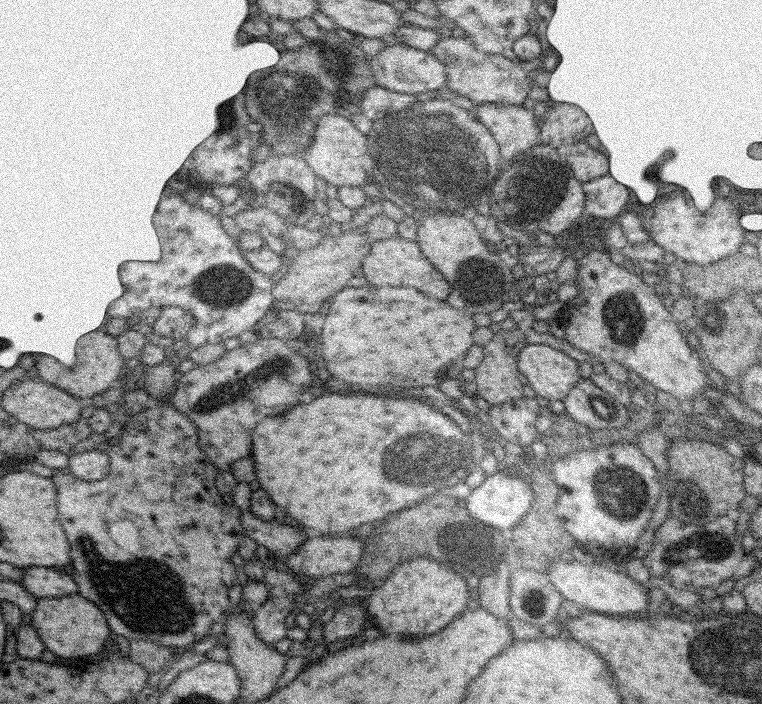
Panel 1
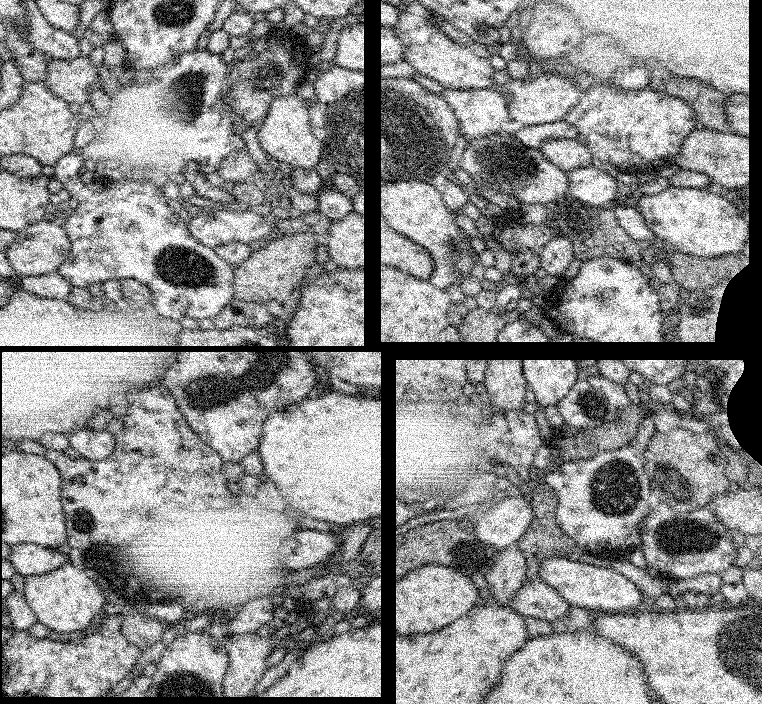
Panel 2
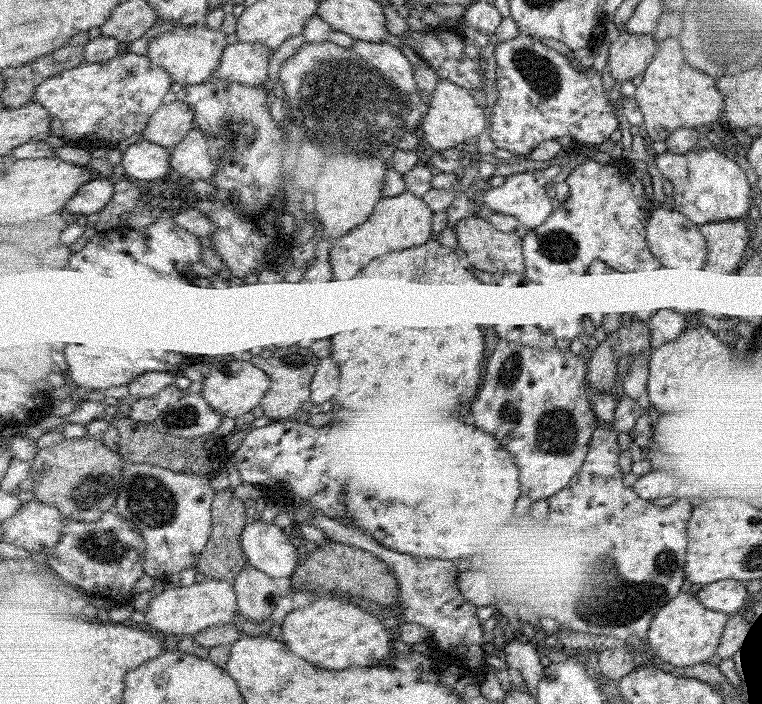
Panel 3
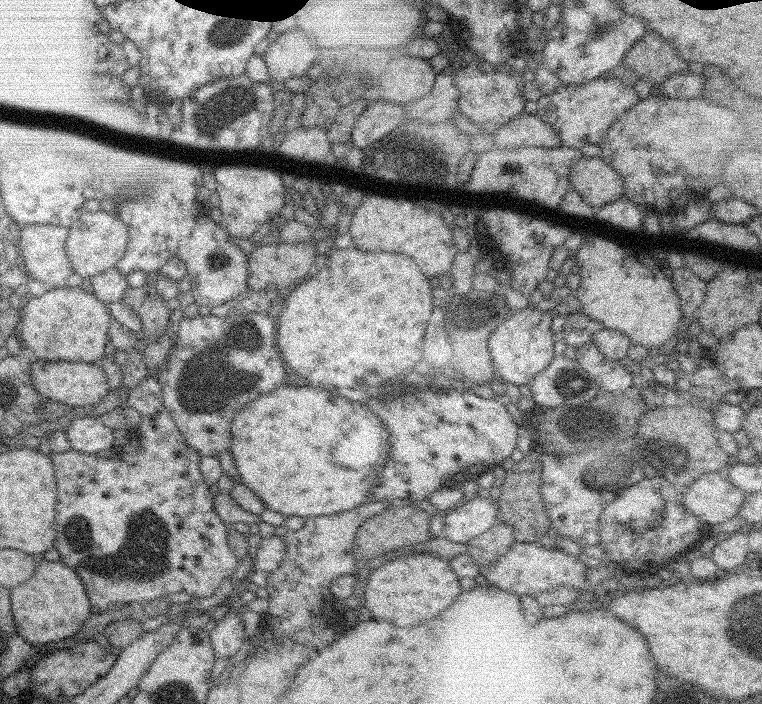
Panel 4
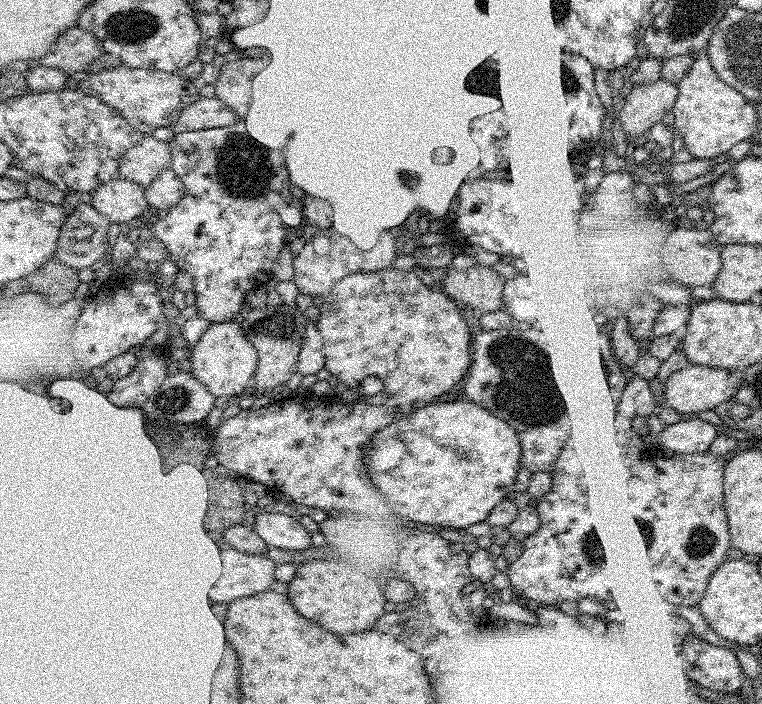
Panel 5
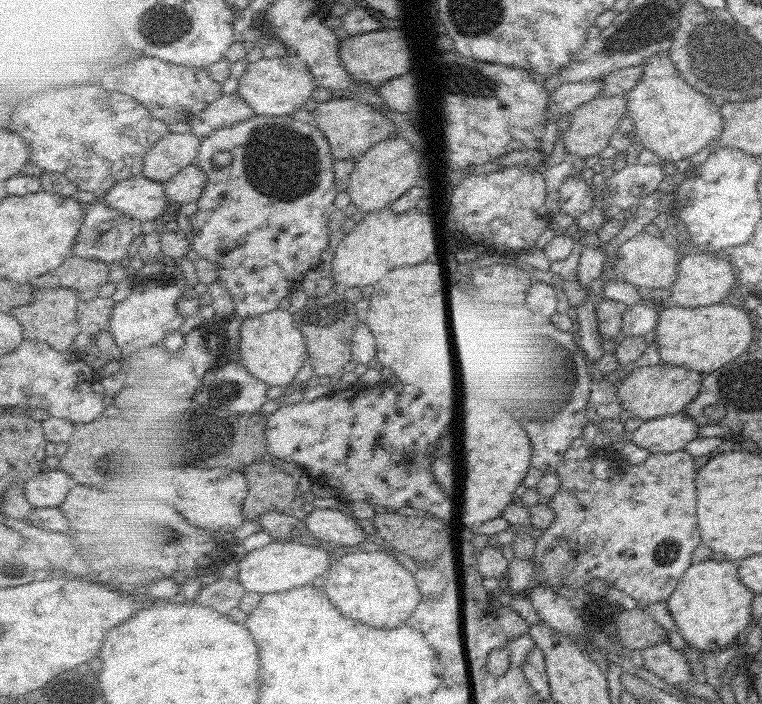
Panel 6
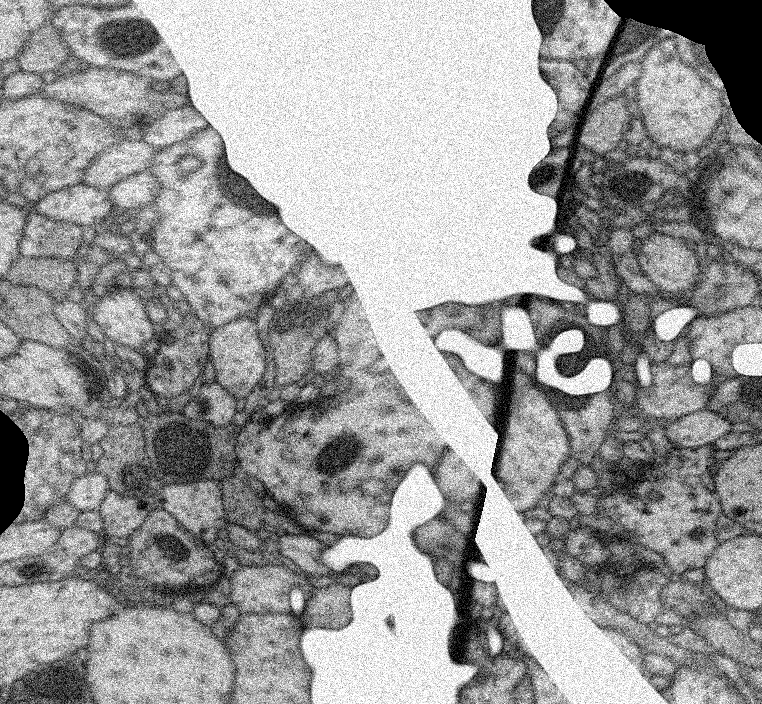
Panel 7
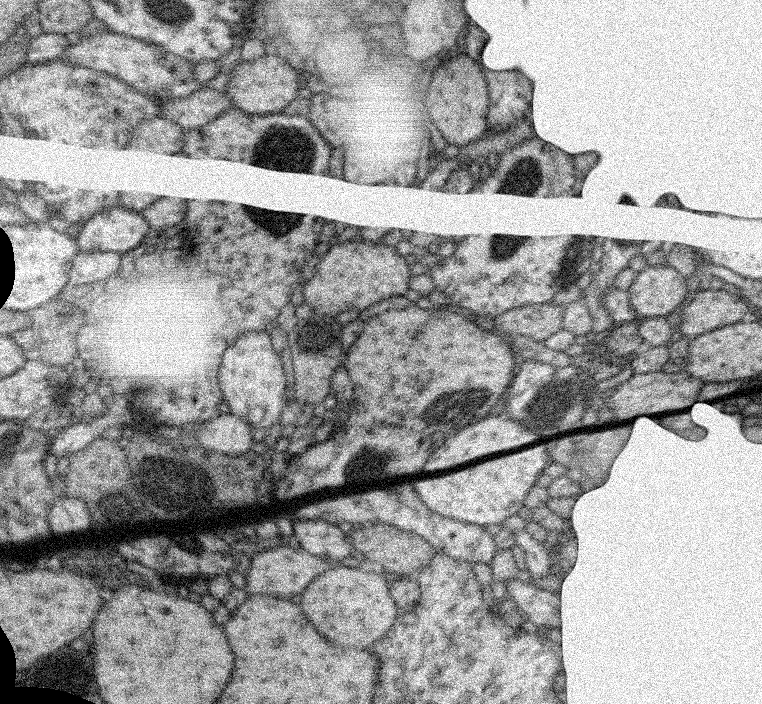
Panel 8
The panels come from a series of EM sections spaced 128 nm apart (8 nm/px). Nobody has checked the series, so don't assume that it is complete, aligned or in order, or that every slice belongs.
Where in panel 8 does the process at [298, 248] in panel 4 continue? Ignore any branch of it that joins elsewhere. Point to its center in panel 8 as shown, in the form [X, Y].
[543, 321]

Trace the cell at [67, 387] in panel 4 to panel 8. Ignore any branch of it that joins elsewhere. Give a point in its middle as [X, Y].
[654, 400]

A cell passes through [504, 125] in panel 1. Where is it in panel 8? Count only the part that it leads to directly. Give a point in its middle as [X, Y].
[198, 112]

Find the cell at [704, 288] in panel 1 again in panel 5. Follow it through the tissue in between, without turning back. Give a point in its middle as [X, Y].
[62, 282]

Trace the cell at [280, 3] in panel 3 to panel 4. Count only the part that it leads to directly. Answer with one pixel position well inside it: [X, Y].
[488, 100]

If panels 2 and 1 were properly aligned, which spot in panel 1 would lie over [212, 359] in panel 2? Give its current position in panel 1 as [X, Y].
[209, 371]

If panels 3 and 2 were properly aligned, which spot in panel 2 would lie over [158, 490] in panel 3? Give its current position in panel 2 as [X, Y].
[605, 477]

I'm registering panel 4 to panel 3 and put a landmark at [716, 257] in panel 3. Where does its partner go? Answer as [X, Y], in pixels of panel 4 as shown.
[50, 260]

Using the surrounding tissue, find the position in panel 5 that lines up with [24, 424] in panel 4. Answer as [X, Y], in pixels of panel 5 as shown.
[753, 430]

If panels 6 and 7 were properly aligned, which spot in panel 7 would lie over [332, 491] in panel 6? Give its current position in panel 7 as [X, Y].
[288, 517]

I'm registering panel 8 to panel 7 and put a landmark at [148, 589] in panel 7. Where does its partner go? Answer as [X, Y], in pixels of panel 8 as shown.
[145, 575]

